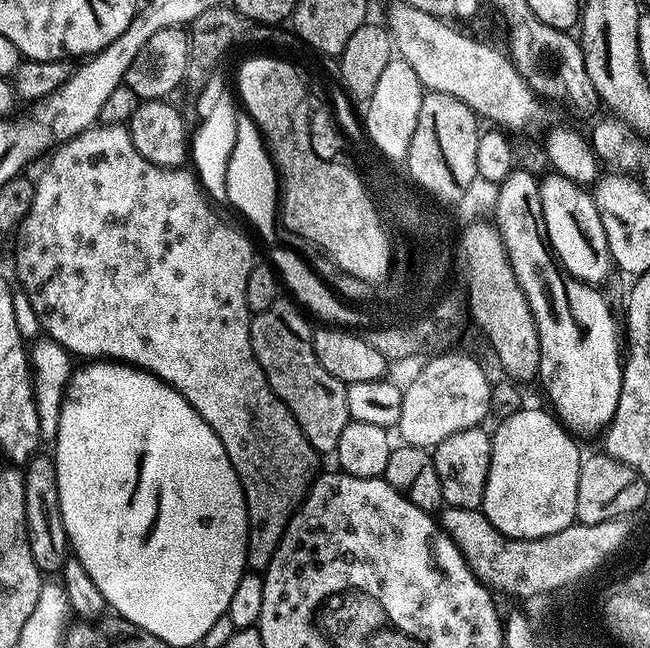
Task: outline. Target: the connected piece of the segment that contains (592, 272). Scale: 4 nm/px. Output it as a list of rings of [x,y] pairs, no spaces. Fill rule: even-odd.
[[[557,174],[543,177],[539,186],[548,243],[552,245],[552,251],[561,269],[571,279],[582,284],[600,286],[600,283],[614,272],[614,265],[593,195],[585,187],[580,187],[569,178]]]

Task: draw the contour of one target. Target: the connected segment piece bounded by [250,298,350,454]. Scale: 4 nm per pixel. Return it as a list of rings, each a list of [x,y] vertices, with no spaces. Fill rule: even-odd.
[[[288,298],[277,299],[264,312],[255,313],[250,320],[252,349],[274,394],[286,405],[290,414],[294,414],[310,446],[318,454],[332,454],[350,419],[346,402],[348,389],[344,381],[334,378],[334,374],[318,362],[309,339],[310,328],[304,325],[299,314],[297,305]]]

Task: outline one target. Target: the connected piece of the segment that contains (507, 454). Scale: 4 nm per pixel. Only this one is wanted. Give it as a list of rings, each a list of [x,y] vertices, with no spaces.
[[[523,407],[518,414],[510,414],[510,418],[499,421],[495,425],[496,432],[491,433],[492,457],[482,511],[485,518],[503,536],[514,540],[537,540],[543,536],[558,534],[558,530],[570,526],[575,519],[582,451],[572,441],[572,436],[568,433],[571,431],[551,411],[544,411],[543,407]]]

